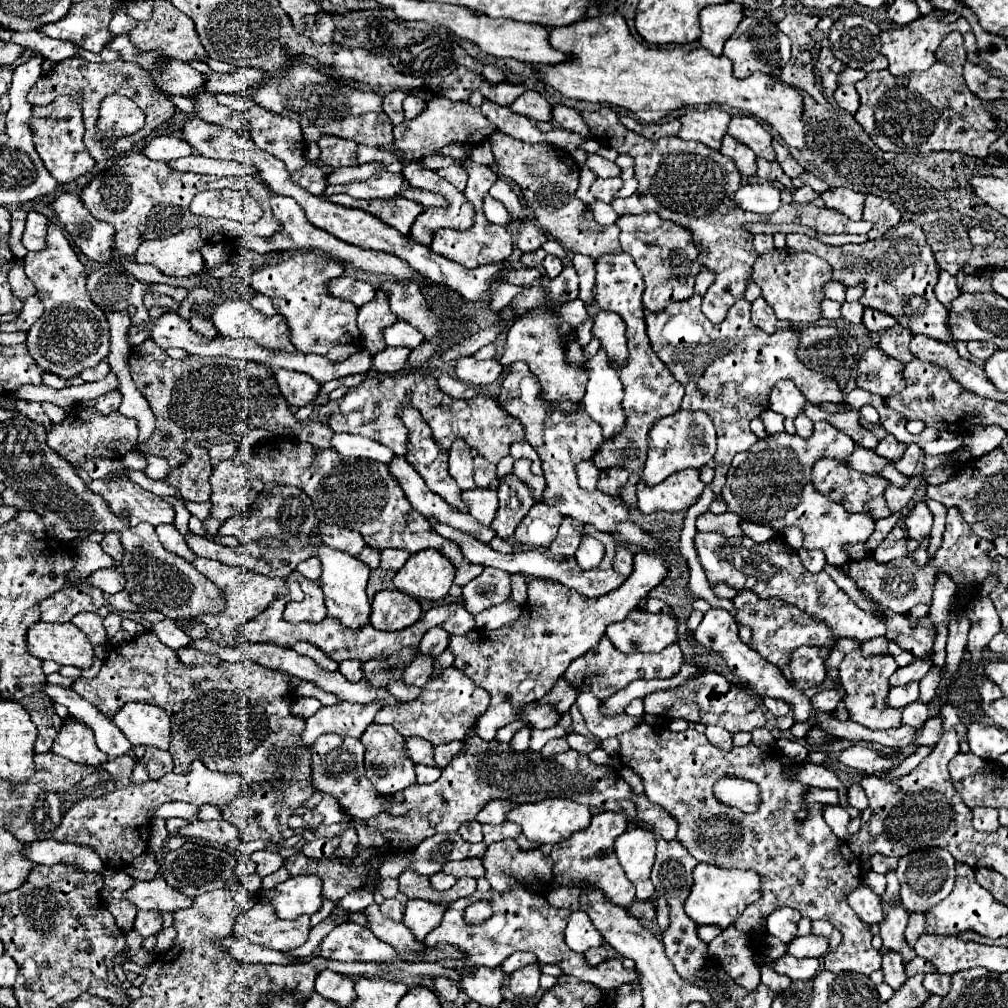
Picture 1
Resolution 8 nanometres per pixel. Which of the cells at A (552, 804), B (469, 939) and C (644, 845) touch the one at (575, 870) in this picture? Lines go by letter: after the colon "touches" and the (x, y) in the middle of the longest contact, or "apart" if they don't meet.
A: touches (569, 835)
B: touches (518, 889)
C: touches (621, 864)

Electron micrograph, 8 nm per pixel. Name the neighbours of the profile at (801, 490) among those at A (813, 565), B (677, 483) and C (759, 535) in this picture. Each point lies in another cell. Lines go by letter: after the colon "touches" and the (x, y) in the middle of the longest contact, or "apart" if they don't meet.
A: touches (817, 549)
B: apart
C: touches (761, 525)

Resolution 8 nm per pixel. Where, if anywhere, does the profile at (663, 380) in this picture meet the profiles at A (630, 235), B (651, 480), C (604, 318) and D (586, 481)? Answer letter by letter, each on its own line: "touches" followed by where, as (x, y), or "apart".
A: touches (641, 275)
B: touches (649, 434)
C: touches (624, 334)
D: touches (595, 465)

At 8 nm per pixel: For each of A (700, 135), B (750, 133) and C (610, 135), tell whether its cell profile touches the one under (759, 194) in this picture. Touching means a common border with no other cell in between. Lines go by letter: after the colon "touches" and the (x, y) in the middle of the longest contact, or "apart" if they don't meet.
A: apart
B: apart
C: touches (746, 209)

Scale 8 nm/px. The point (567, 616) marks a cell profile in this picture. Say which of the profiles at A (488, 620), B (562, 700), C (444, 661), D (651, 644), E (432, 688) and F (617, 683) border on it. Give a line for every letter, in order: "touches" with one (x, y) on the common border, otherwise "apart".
A: touches (503, 626)
B: touches (551, 688)
C: touches (453, 655)
D: touches (618, 621)
E: touches (477, 685)
F: touches (583, 654)

